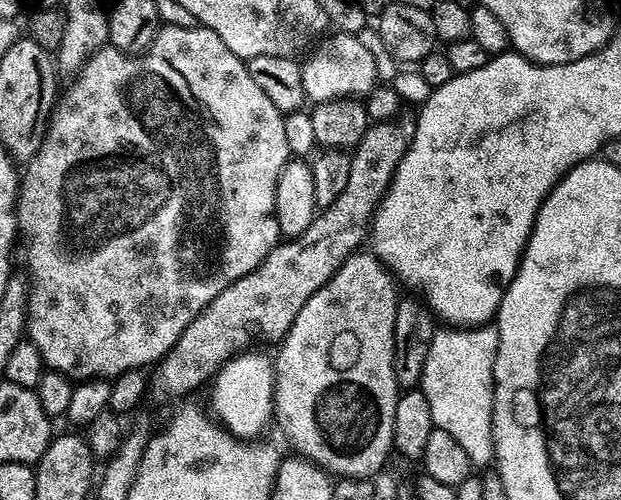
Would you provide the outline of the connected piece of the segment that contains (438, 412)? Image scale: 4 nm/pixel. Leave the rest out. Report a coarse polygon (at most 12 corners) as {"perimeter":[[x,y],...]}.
{"perimeter":[[497,327],[441,328],[419,389],[436,429],[494,461]]}

